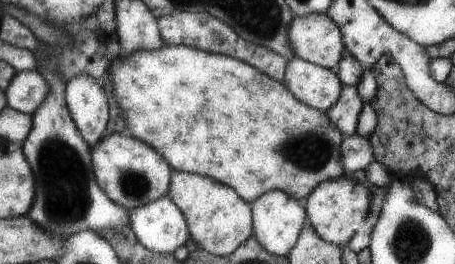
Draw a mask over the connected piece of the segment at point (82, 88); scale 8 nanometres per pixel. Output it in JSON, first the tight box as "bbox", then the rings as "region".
{"bbox":[66,75,109,149],"region":[[[79,75],[67,83],[66,101],[80,135],[93,149],[105,137],[109,121],[108,95],[103,84],[91,76]]]}

